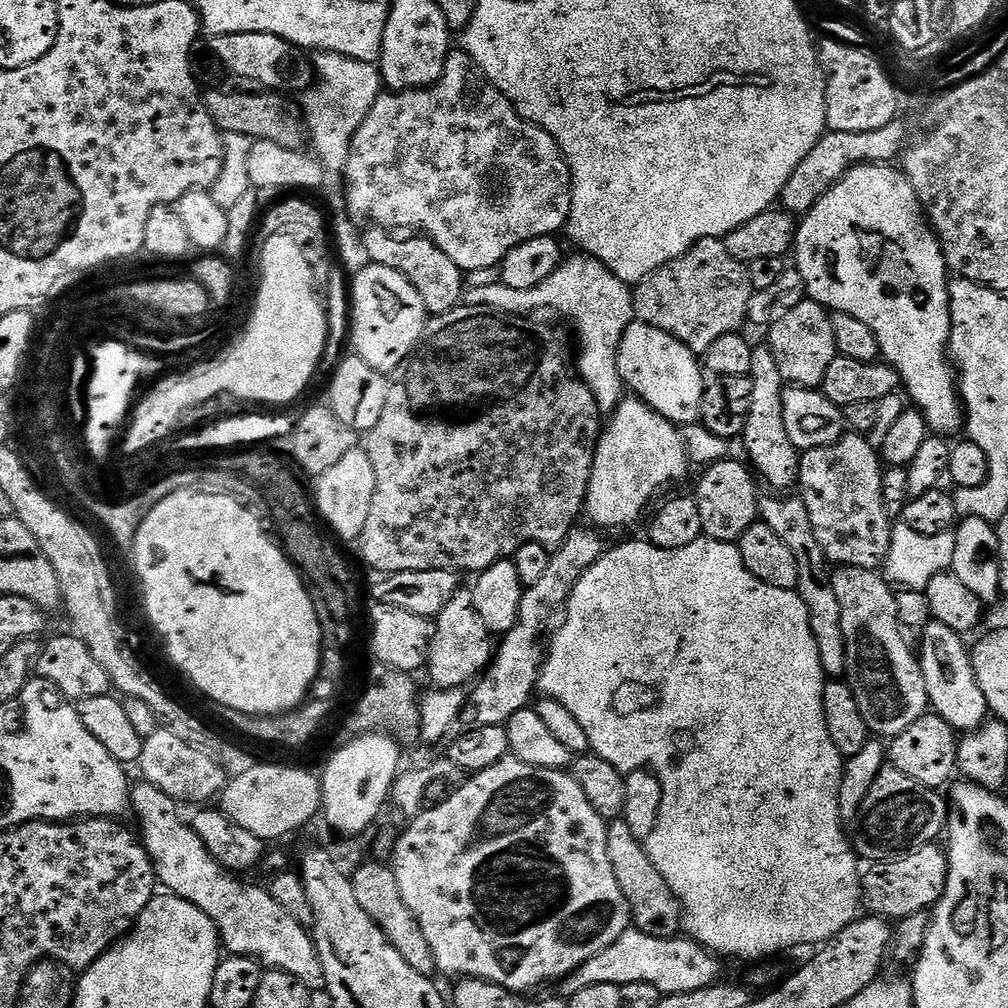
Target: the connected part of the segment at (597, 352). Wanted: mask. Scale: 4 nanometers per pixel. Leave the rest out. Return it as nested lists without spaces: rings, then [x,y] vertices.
[[[575,255],[561,261],[555,272],[532,290],[513,290],[499,283],[496,268],[471,272],[462,302],[465,307],[490,307],[512,315],[528,316],[548,308],[570,318],[576,324],[576,336],[580,339],[580,357],[577,360],[575,357],[575,371],[594,394],[596,405],[602,410],[611,410],[626,392],[618,370],[616,349],[620,347],[622,334],[634,322],[633,289],[593,256]]]

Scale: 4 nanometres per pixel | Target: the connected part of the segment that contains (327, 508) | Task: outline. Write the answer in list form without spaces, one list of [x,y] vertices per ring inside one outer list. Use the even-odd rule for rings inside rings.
[[[360,446],[350,450],[350,454],[341,458],[335,466],[330,466],[330,470],[319,476],[314,484],[316,507],[323,523],[341,541],[359,541],[362,526],[366,526],[366,518],[370,515],[370,502],[374,502],[375,493],[374,465],[370,463],[367,451]]]

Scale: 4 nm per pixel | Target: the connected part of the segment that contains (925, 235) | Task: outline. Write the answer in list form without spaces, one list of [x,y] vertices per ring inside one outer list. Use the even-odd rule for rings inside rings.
[[[856,165],[806,213],[796,230],[794,267],[806,282],[807,299],[816,300],[832,312],[850,314],[874,330],[880,355],[900,375],[907,399],[919,408],[933,433],[949,434],[959,428],[961,431],[966,424],[958,376],[950,363],[948,346],[952,333],[948,301],[950,269],[940,249],[940,239],[928,223],[918,194],[914,194],[914,186],[910,186],[899,167],[892,167],[896,166]]]

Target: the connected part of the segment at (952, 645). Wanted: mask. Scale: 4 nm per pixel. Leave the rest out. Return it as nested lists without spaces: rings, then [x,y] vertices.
[[[932,620],[920,636],[920,648],[918,644],[920,669],[922,678],[926,678],[926,694],[931,711],[960,734],[975,732],[990,716],[986,694],[982,694],[982,686],[978,686],[972,654],[969,645],[964,645],[964,640],[965,637],[950,630],[950,626]]]

